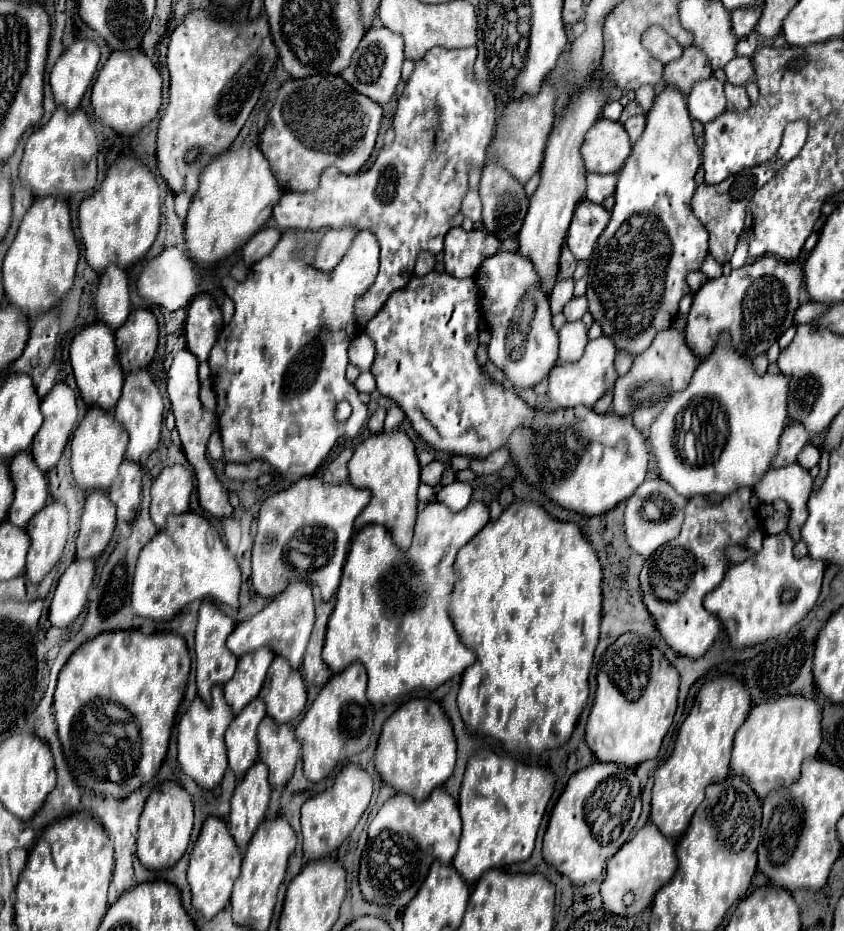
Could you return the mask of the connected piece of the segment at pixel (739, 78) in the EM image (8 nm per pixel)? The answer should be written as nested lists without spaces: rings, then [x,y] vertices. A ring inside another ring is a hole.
[[[736,56],[730,64],[726,64],[724,74],[726,74],[726,82],[730,82],[734,86],[742,86],[750,78],[754,78],[754,74],[752,74],[752,60]]]

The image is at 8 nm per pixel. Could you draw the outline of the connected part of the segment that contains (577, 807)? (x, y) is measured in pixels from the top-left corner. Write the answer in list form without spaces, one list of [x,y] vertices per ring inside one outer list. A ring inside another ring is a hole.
[[[592,762],[568,780],[566,790],[552,810],[550,824],[544,834],[544,860],[560,874],[568,876],[572,884],[600,880],[608,858],[614,856],[614,852],[618,852],[630,838],[640,810],[640,782],[634,768]]]

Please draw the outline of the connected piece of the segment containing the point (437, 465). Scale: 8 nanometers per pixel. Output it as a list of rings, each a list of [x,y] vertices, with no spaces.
[[[432,462],[432,464],[428,464],[428,466],[422,468],[420,480],[422,480],[424,484],[438,486],[438,484],[440,484],[440,478],[442,478],[442,472],[444,472],[444,464],[442,464],[442,462]]]

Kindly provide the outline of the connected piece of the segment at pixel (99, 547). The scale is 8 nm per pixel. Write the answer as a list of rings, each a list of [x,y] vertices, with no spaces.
[[[92,490],[86,498],[86,506],[80,520],[76,556],[96,558],[108,546],[116,526],[116,512],[104,490]]]

